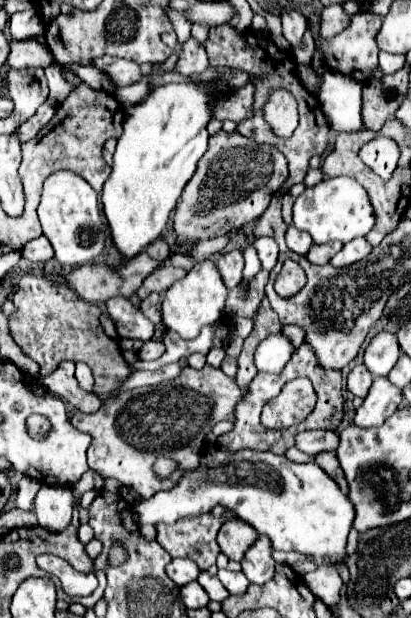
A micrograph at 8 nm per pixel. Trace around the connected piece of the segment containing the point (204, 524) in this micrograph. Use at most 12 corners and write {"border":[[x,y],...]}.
{"border":[[213,513],[157,527],[171,557],[189,557],[201,571],[215,565],[223,521]]}

